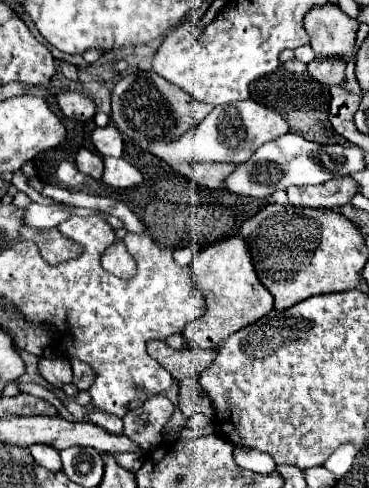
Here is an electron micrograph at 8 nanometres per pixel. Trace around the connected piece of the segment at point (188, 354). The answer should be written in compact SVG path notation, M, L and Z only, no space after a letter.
M149 341L147 343L147 351L151 353L151 357L165 367L177 381L179 381L179 407L185 413L185 417L191 417L193 413L205 413L207 417L215 417L215 409L211 407L211 399L209 395L203 391L199 377L201 373L211 365L211 361L215 359L215 351L199 351L199 349L191 349L191 347L183 347L183 349L173 349L169 345L165 345L163 341Z

